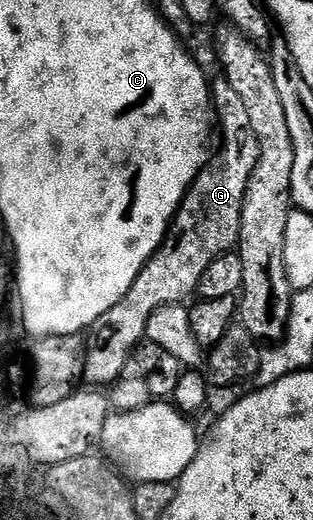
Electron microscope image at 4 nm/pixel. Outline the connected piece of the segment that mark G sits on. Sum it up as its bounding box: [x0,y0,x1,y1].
[83,77,257,389]

